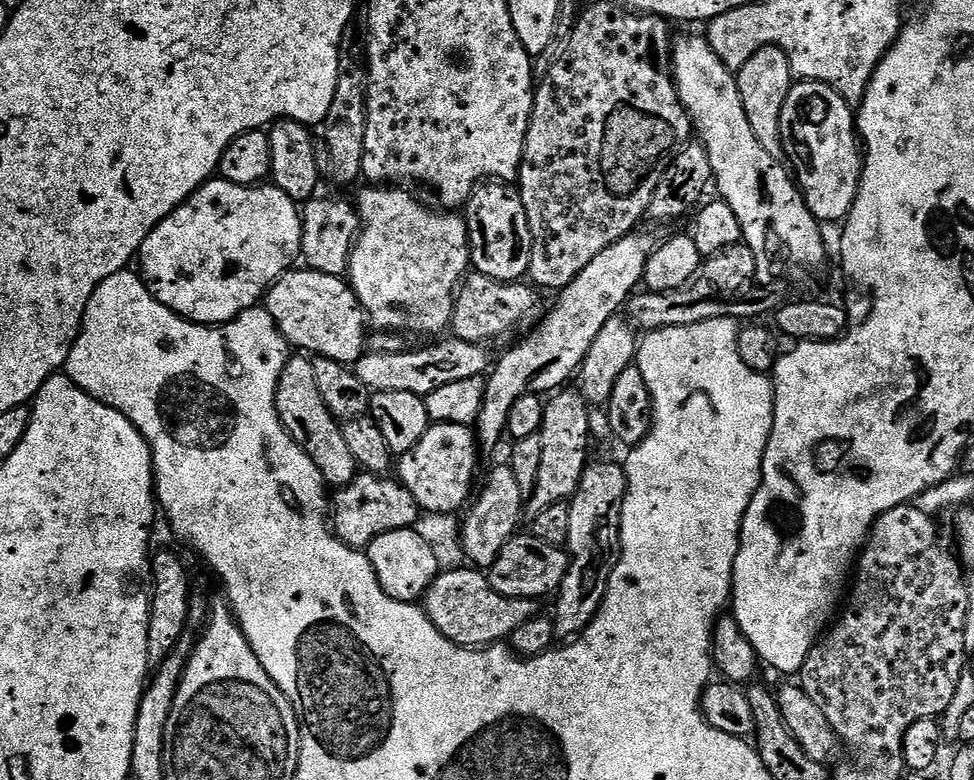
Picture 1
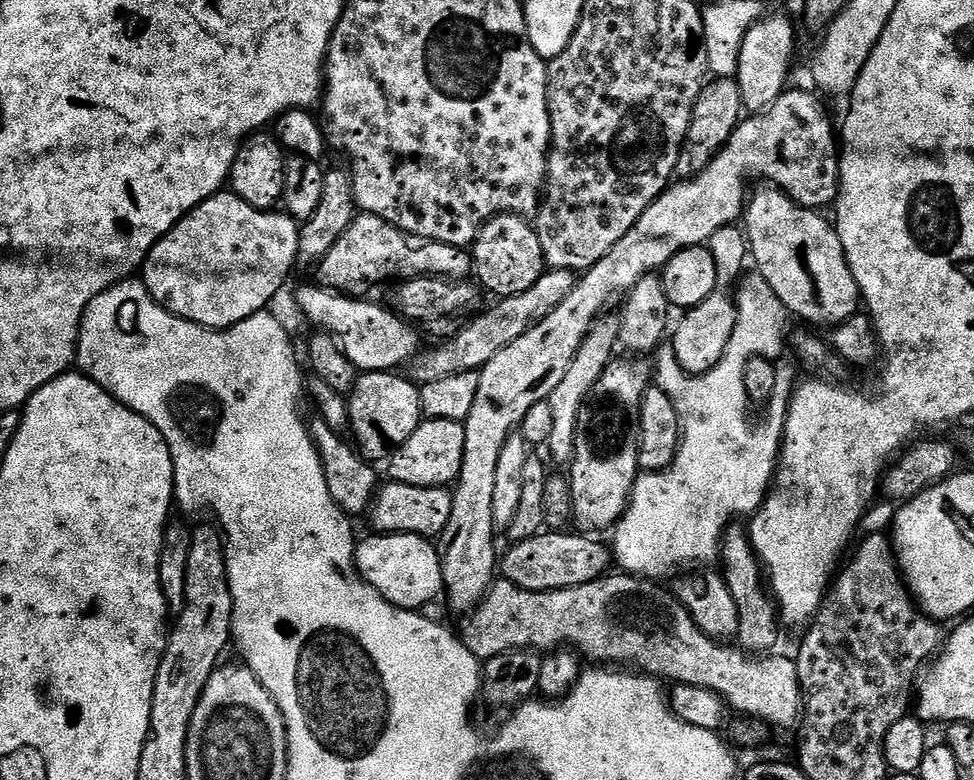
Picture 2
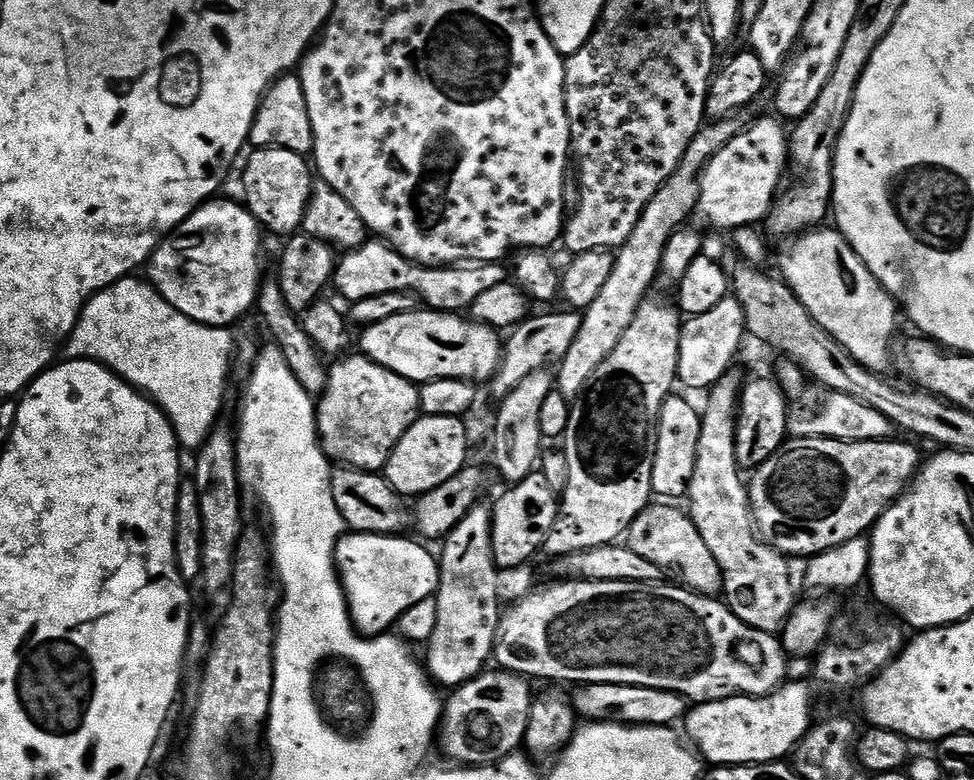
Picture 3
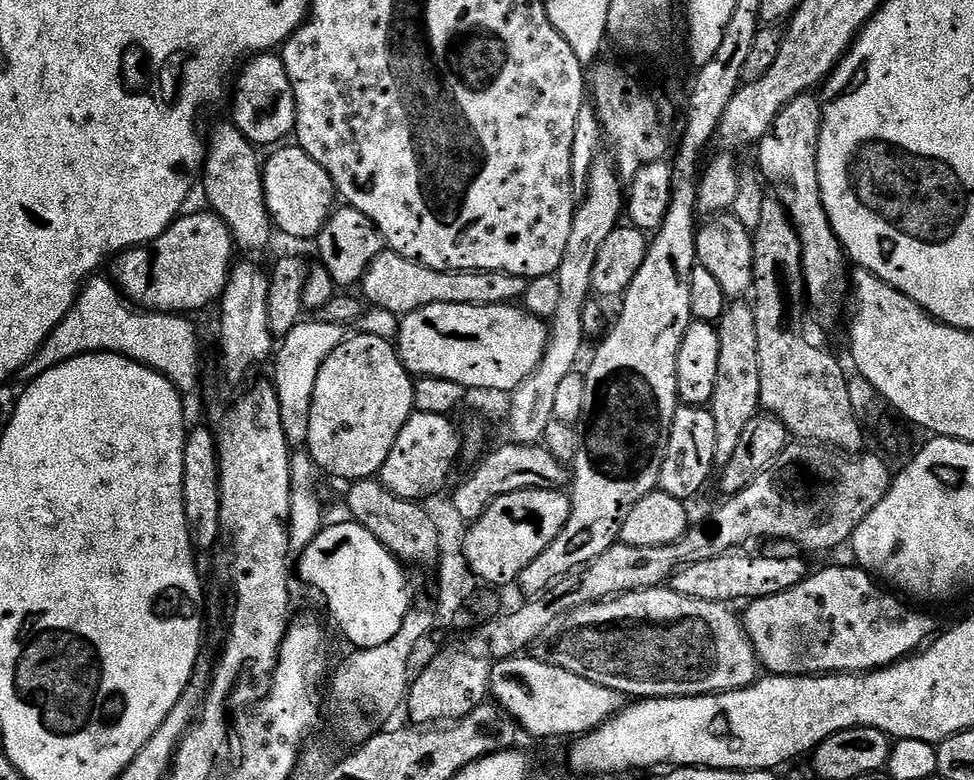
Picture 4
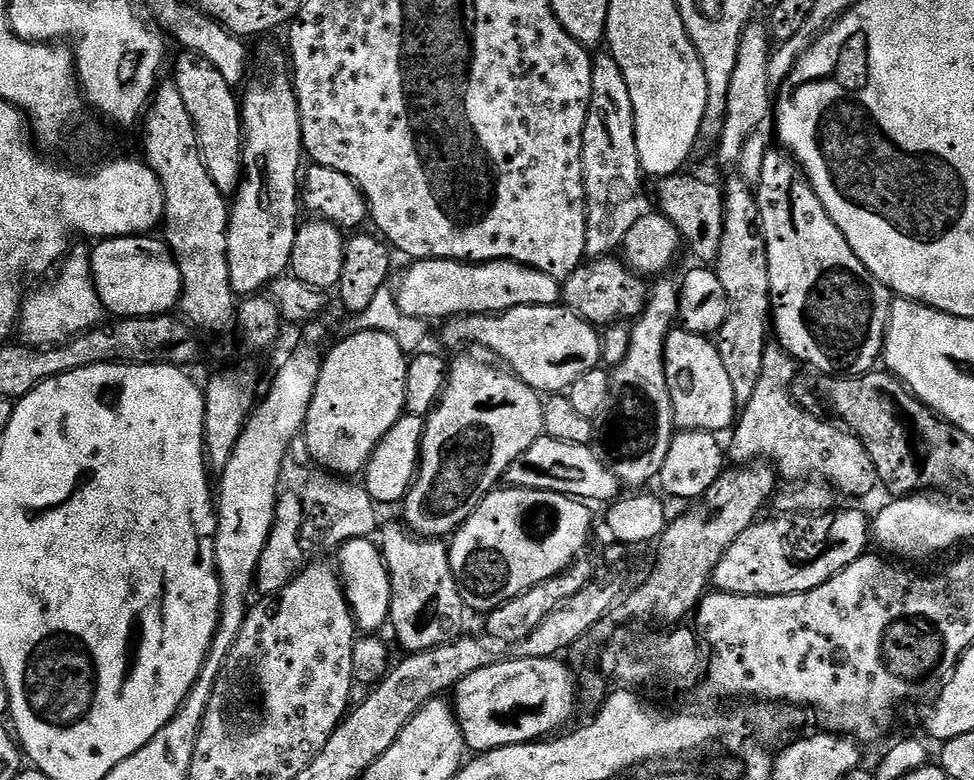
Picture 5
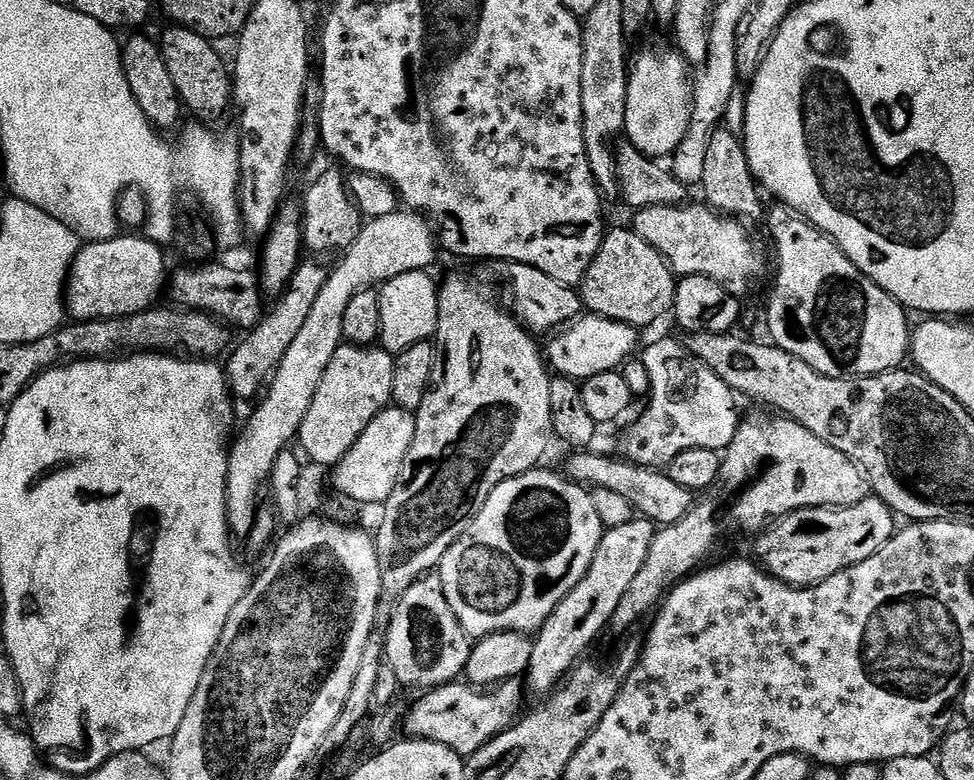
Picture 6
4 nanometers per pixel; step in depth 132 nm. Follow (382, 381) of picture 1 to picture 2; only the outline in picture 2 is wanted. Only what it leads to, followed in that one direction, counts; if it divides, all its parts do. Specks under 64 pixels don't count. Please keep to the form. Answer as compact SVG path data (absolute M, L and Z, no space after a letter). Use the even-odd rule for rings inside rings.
M557 268L546 270L530 290L522 290L522 294L505 296L495 301L489 312L484 312L465 323L458 334L454 334L449 340L441 340L436 348L425 347L416 353L410 361L410 376L417 385L438 382L438 378L450 378L450 374L462 374L463 372L475 372L490 362L494 354L498 354L510 342L522 338L526 330L530 330L542 318L546 318L570 294L570 290L576 285L577 273L558 270Z

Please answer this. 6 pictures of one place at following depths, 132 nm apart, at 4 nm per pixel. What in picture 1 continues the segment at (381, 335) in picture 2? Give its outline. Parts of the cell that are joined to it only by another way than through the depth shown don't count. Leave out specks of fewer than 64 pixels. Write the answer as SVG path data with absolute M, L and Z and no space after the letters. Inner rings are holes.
M289 270L268 289L266 307L293 349L355 365L365 353L366 317L347 279L311 270Z

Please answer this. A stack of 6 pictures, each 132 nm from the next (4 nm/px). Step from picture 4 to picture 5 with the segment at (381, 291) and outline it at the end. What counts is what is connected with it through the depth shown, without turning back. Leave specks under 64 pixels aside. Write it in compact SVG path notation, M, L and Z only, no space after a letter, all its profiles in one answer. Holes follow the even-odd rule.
M412 260L409 265L400 285L395 285L396 302L402 314L410 314L410 318L425 322L447 322L453 316L490 316L518 306L550 306L560 304L562 300L561 281L513 260L488 260L484 264L470 264L463 260Z

